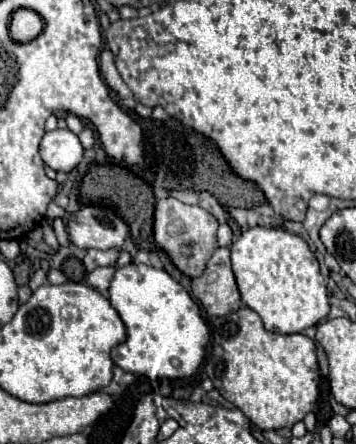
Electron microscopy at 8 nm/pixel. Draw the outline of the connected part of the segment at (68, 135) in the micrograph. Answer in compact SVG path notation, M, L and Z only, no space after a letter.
M53 130L47 132L41 140L41 158L43 162L61 172L71 172L83 158L83 146L71 130Z

